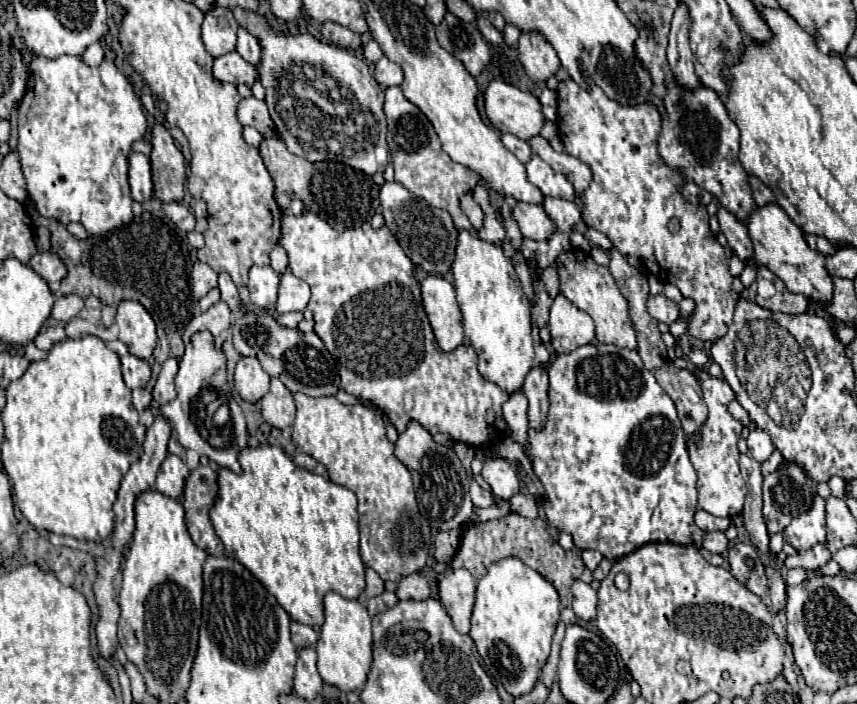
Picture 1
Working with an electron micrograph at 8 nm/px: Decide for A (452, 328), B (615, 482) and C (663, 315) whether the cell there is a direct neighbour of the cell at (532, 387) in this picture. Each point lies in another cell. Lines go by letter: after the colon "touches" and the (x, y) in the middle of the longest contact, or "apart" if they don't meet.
A: apart
B: touches (548, 402)
C: apart

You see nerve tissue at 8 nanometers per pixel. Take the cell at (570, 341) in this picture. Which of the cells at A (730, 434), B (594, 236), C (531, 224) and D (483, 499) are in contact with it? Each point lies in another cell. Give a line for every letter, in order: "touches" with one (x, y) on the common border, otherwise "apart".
A: apart
B: apart
C: apart
D: apart

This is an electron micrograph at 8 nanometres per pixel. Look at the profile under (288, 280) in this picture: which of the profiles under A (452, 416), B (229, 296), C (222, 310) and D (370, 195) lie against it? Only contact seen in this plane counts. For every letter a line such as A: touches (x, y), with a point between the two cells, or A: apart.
A: touches (306, 282)
B: apart
C: apart
D: apart

